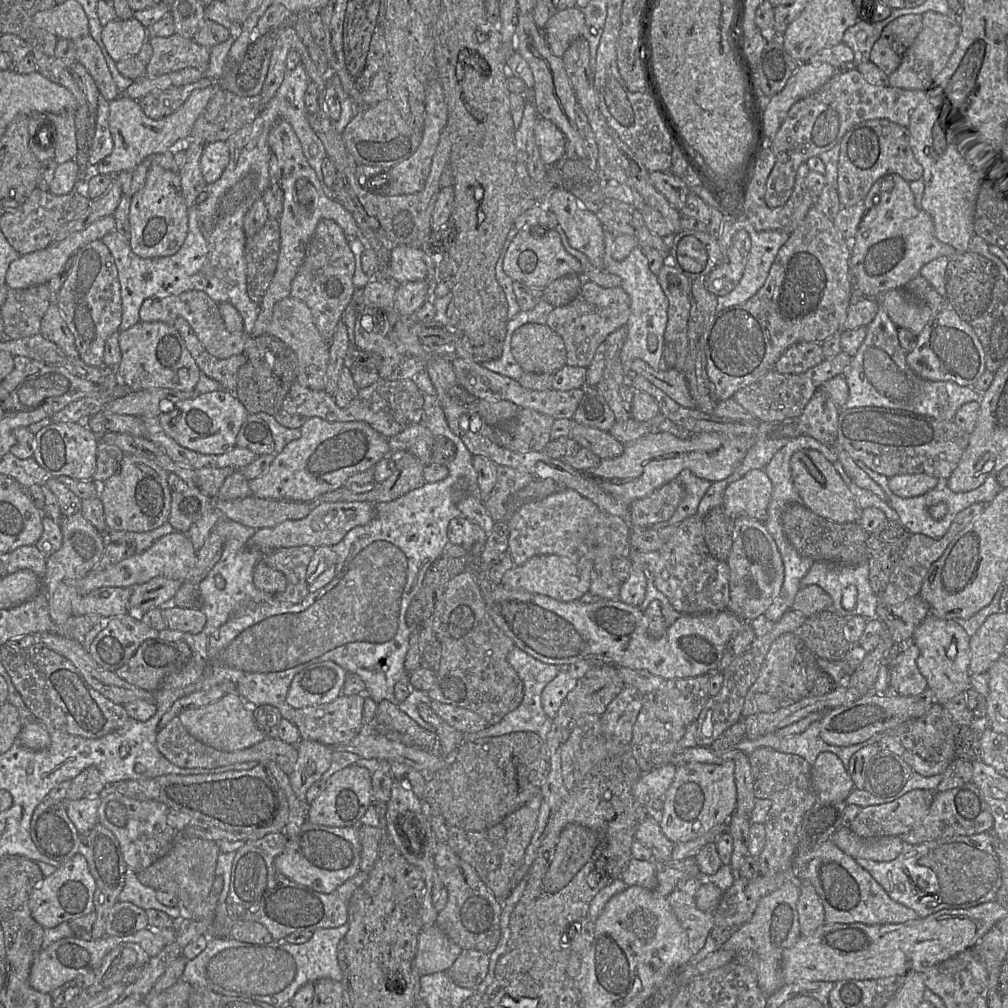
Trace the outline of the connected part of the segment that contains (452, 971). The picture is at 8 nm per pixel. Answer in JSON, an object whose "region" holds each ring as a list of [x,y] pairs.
{"region":[[[462,949],[446,974],[458,986],[477,989],[487,975],[488,966],[488,954],[474,949]]]}

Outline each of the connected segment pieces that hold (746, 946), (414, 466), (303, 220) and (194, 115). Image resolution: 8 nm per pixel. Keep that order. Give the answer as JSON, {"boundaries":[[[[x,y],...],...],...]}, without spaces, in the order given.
{"boundaries":[[[[791,880],[761,898],[751,919],[721,945],[721,949],[734,954],[736,962],[752,969],[757,977],[758,986],[767,996],[785,985],[781,968],[782,954],[800,937],[797,911],[800,885],[801,883]]],[[[402,451],[388,456],[392,462],[392,473],[381,483],[376,483],[371,491],[355,494],[340,487],[320,495],[310,503],[313,506],[330,502],[369,502],[376,505],[395,500],[426,483],[422,473],[424,465],[413,454]]],[[[283,118],[275,121],[268,135],[268,145],[271,150],[270,187],[281,192],[283,208],[278,219],[280,247],[277,265],[270,285],[258,303],[258,316],[250,334],[254,337],[267,333],[274,305],[290,296],[291,283],[304,262],[308,244],[320,220],[331,219],[342,228],[348,238],[357,237],[357,226],[352,215],[340,203],[324,194],[314,170],[303,155],[301,143],[288,121]]],[[[218,82],[209,87],[195,90],[185,103],[174,113],[162,119],[148,117],[139,102],[125,95],[110,101],[109,126],[113,139],[112,152],[92,167],[93,173],[117,175],[134,169],[147,156],[175,149],[184,144],[192,132],[193,126],[211,98],[221,89]]]]}

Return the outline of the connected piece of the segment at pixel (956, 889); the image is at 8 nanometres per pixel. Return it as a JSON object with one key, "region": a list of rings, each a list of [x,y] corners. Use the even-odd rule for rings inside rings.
{"region":[[[992,832],[948,836],[916,845],[904,842],[901,854],[888,862],[855,860],[894,901],[914,910],[919,918],[942,909],[968,909],[995,900],[1002,884]]]}

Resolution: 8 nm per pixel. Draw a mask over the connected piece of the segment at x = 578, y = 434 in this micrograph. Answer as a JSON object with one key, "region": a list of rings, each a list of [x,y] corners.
{"region":[[[573,423],[569,437],[579,447],[590,450],[601,460],[620,456],[625,447],[624,444],[617,441],[609,432],[578,423]]]}

